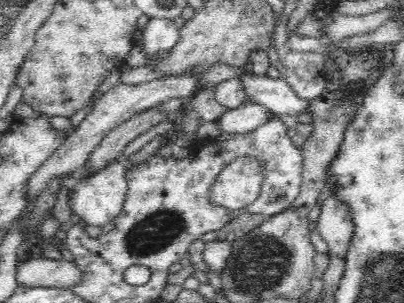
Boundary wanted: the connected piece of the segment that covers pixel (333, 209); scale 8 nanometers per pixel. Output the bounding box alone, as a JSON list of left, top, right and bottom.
[316,194,354,257]

